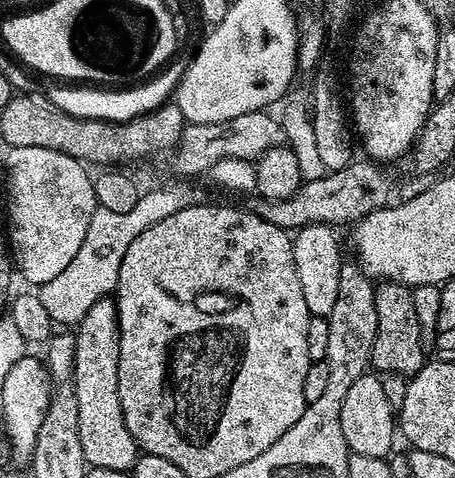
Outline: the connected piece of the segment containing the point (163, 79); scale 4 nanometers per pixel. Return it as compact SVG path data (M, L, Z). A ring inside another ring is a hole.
M178 55L176 59L151 79L132 86L106 88L85 84L74 86L55 84L55 87L51 90L48 89L47 95L49 100L54 102L55 106L58 106L73 117L85 117L88 120L115 121L117 123L133 120L143 113L157 108L158 105L164 103L176 91L176 87L179 85L182 77L185 76L189 61L187 56L180 56Z

